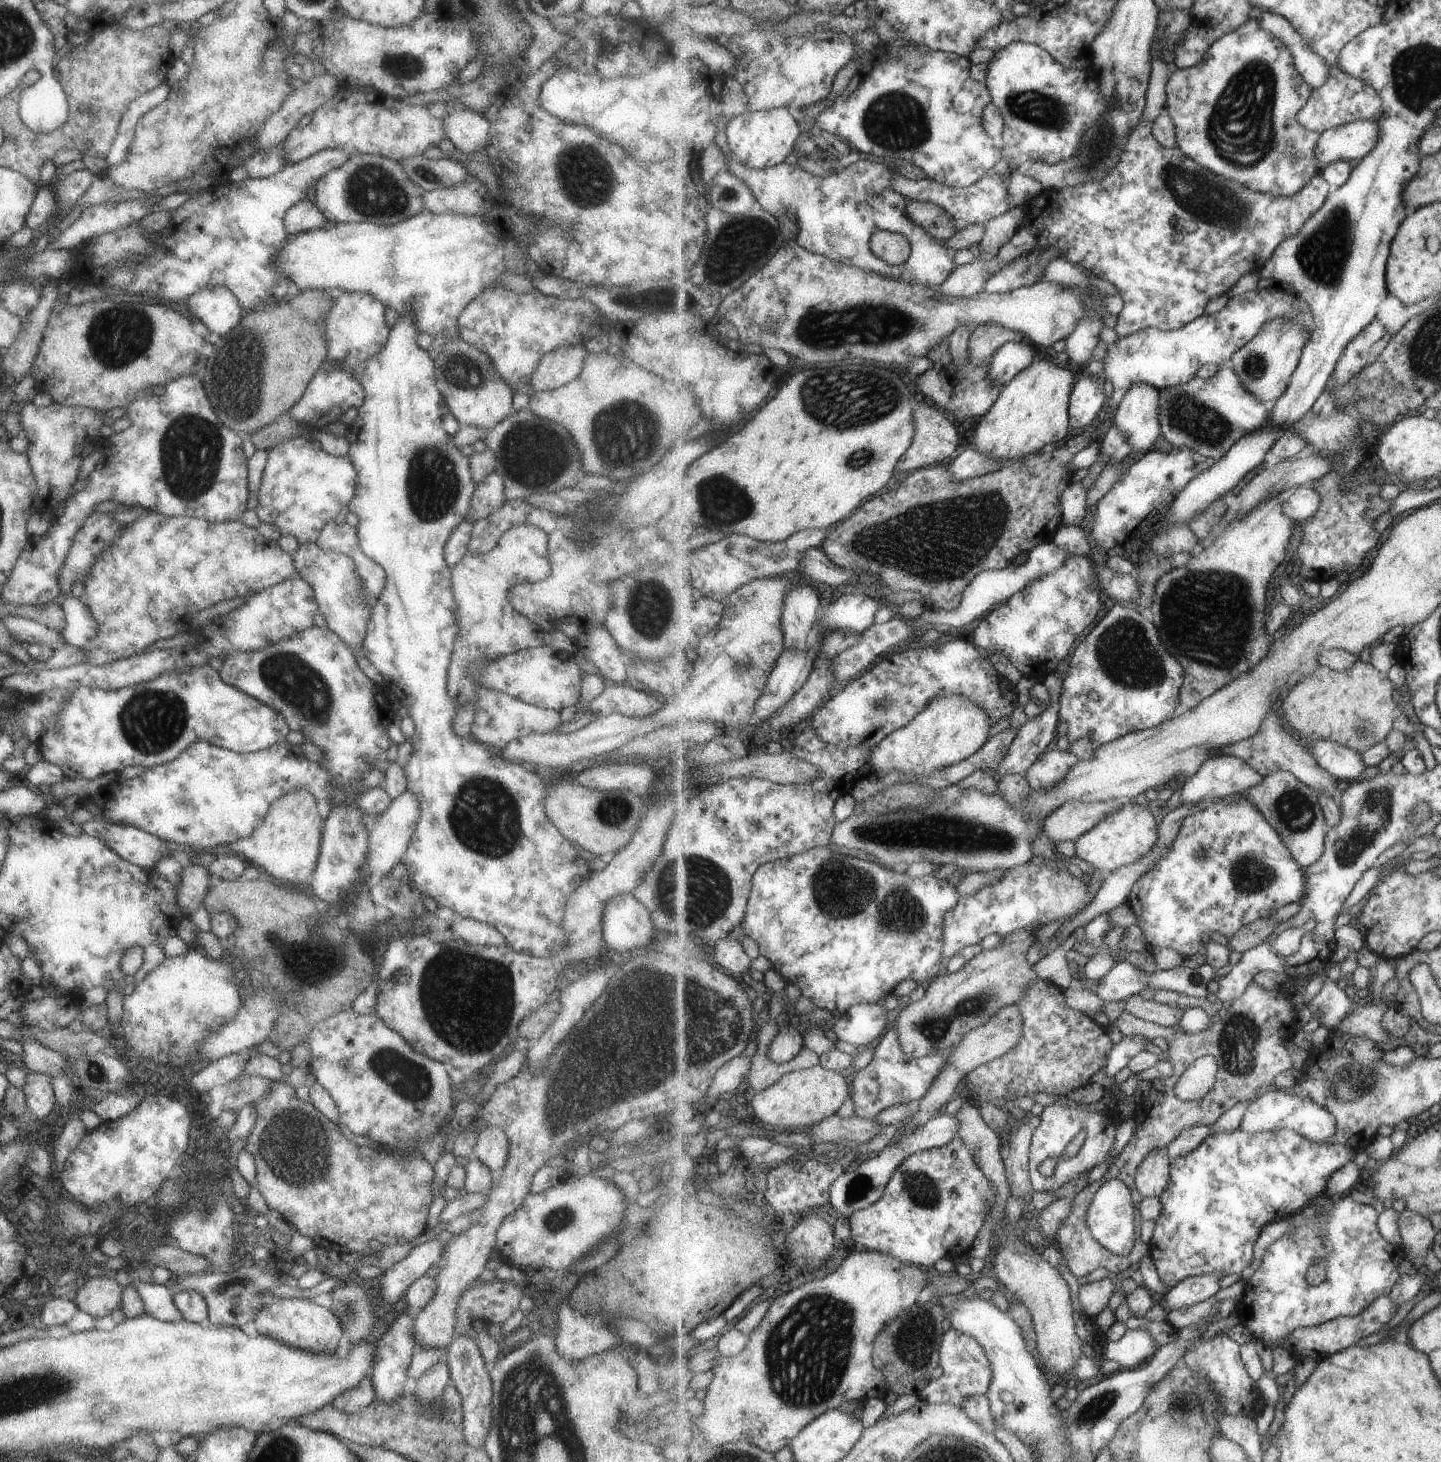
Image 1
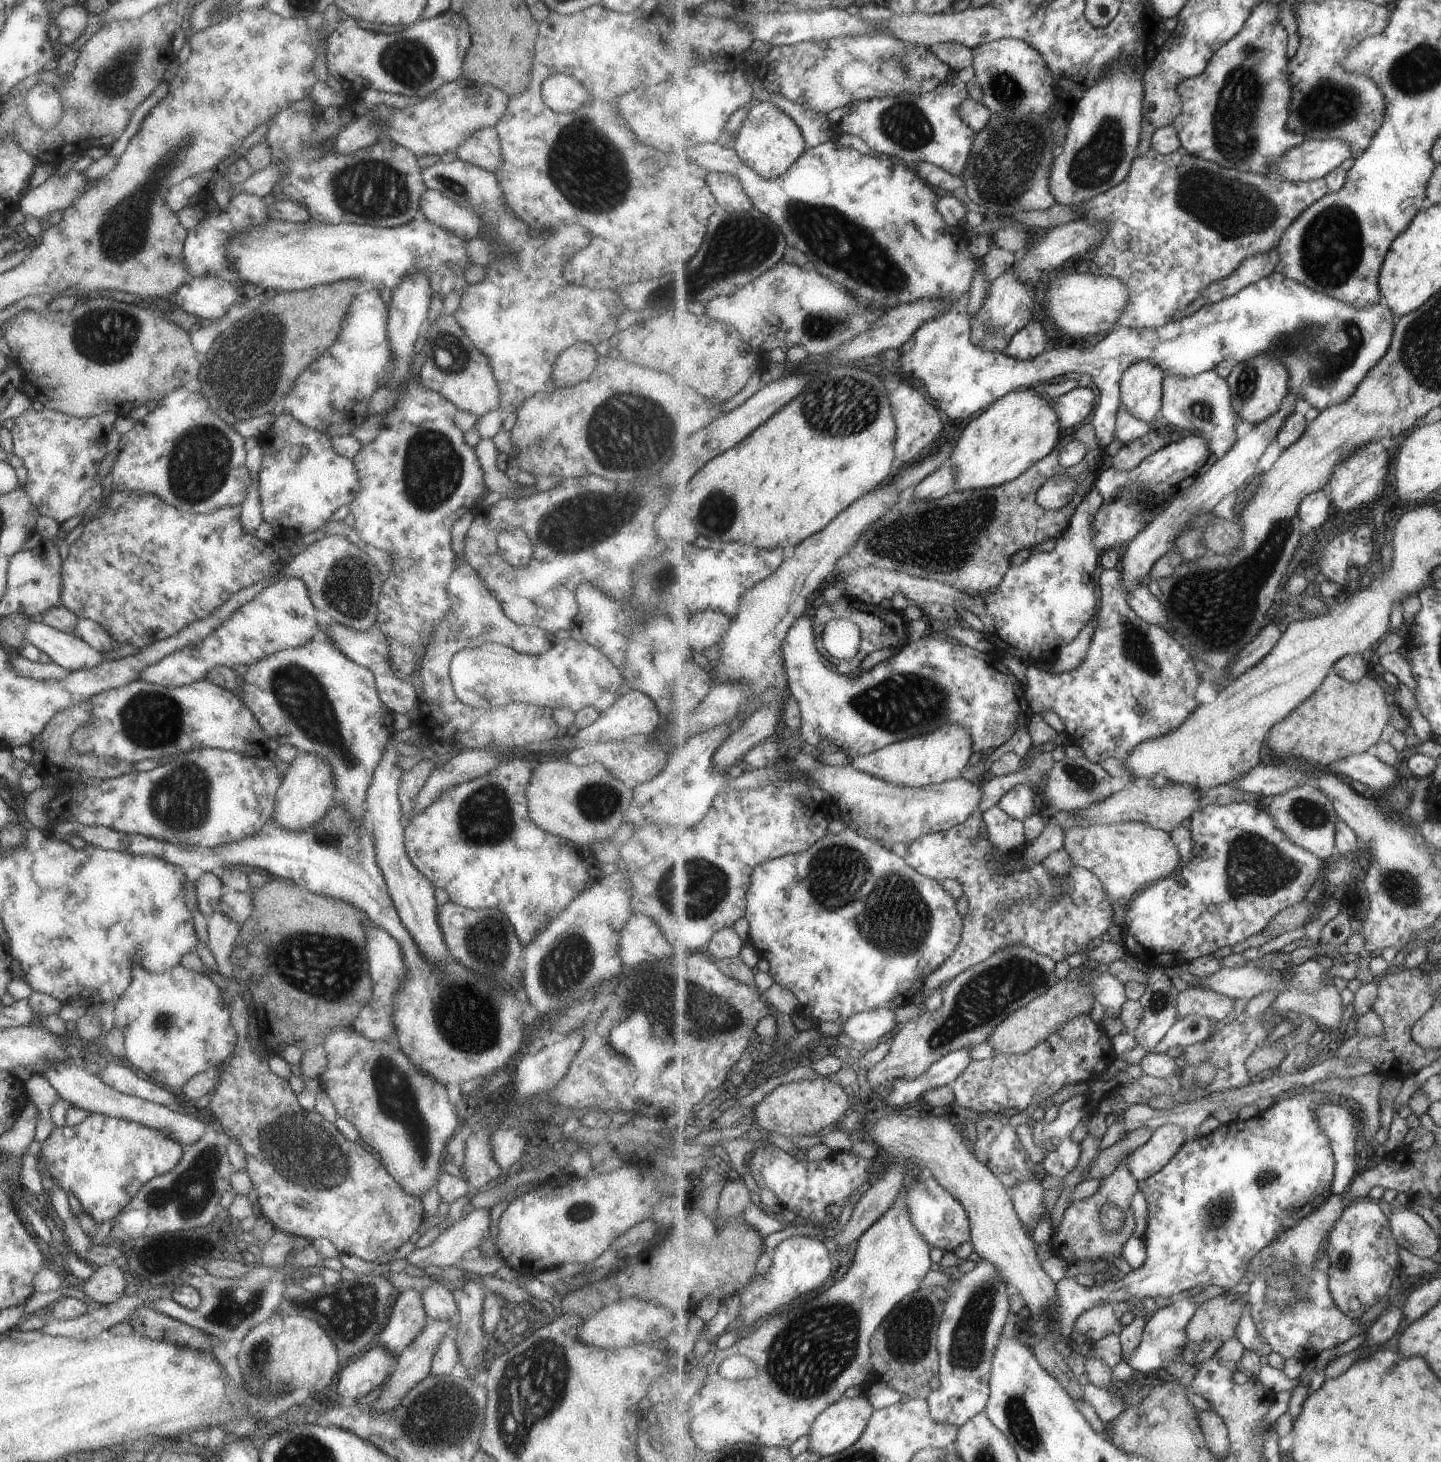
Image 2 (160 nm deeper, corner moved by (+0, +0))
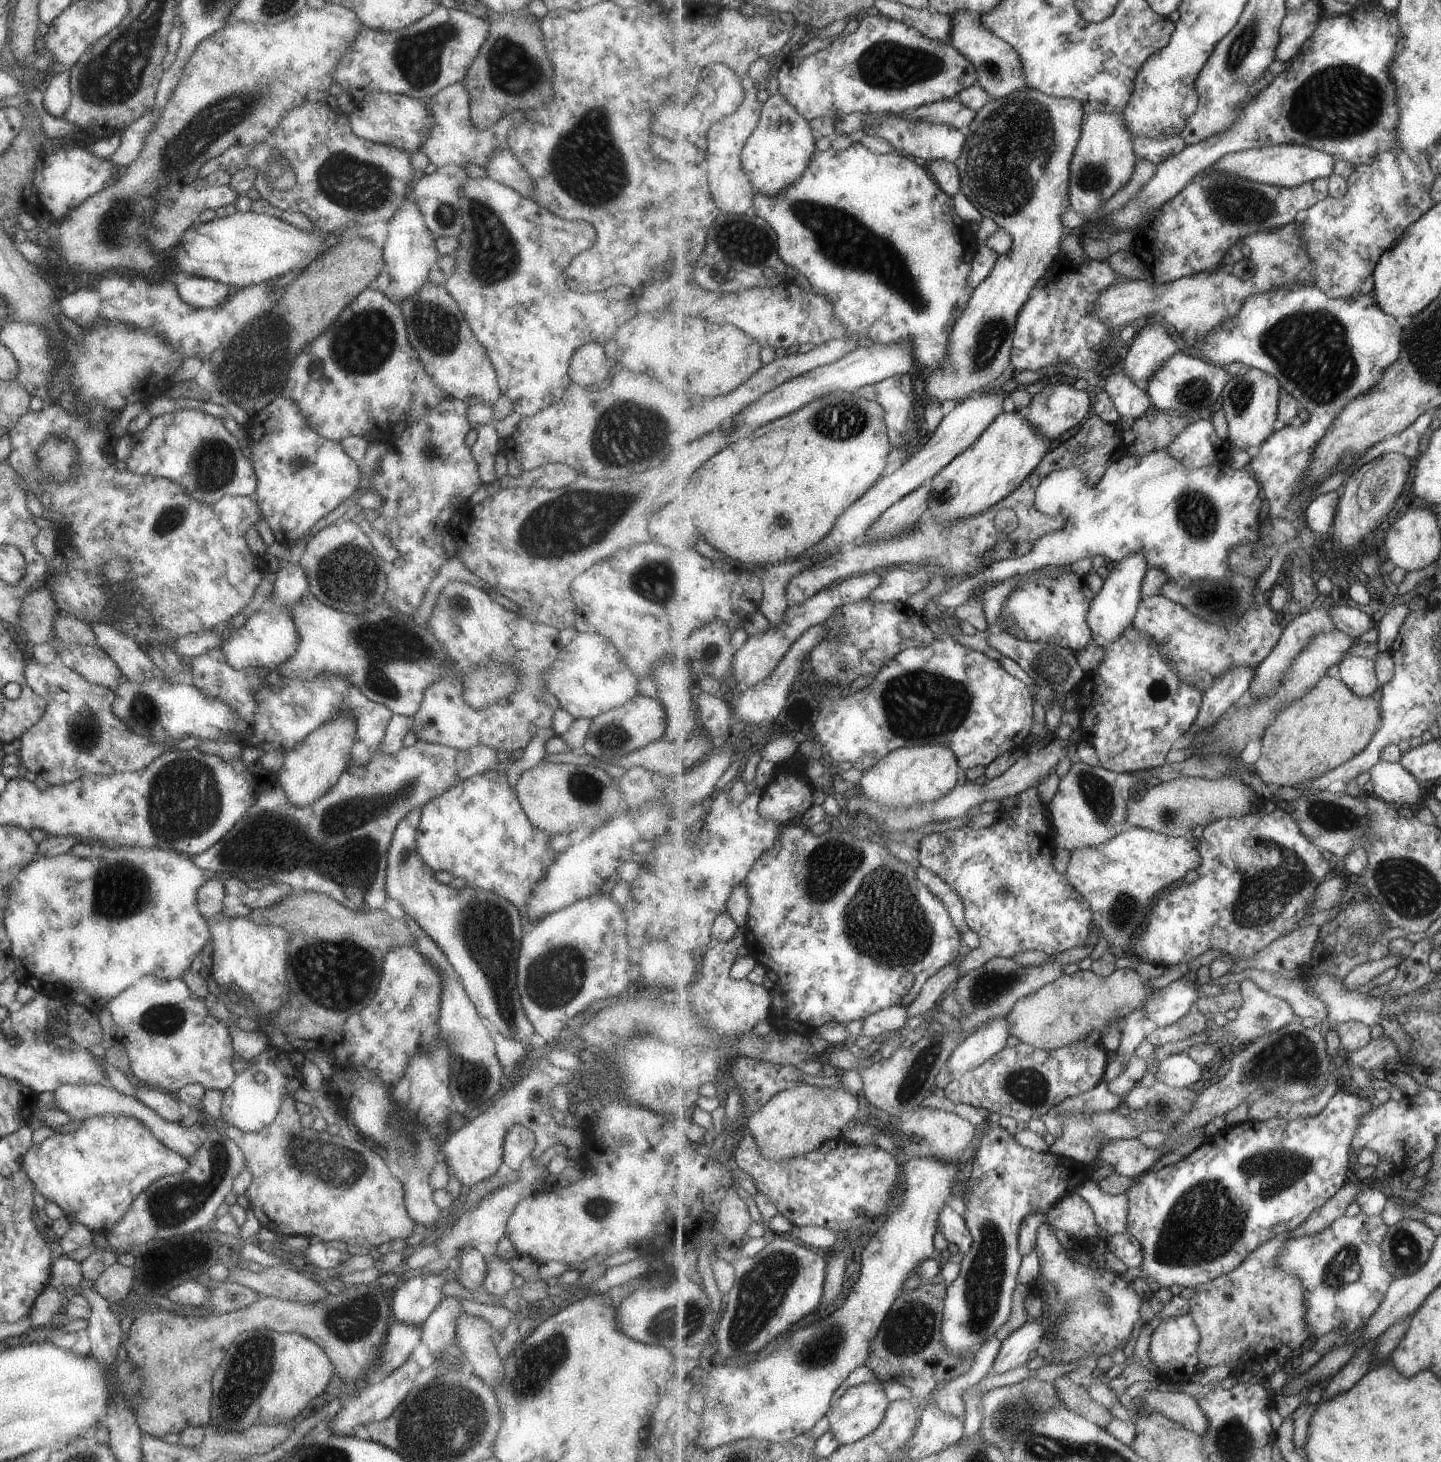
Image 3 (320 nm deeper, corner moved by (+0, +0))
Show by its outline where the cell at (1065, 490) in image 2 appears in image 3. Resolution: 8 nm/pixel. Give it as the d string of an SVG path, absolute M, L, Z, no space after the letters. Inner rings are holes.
M1168 447L1153 449L1144 455L1126 454L1106 470L1101 482L1095 486L1090 484L1088 474L1077 467L1052 472L1038 486L1036 508L1045 515L1065 517L1067 526L1043 535L1022 557L995 562L973 576L961 578L930 601L937 601L938 605L953 609L970 598L975 586L981 586L982 591L986 587L985 582L995 585L1044 567L1069 567L1077 561L1095 556L1103 556L1116 564L1133 553L1141 553L1148 560L1149 569L1162 570L1169 581L1177 584L1192 585L1196 580L1223 580L1232 570L1230 554L1233 547L1249 543L1263 544L1259 540L1259 514L1263 510L1261 488L1257 477L1247 468L1237 469L1228 462L1225 474L1219 464L1192 469L1181 462Z

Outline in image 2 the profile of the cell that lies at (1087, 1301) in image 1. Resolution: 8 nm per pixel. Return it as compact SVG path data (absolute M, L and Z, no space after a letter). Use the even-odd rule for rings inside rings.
M1125 1302L1100 1305L1083 1313L1075 1323L1074 1329L1077 1334L1084 1336L1085 1342L1092 1348L1095 1342L1109 1334L1120 1336L1124 1329L1121 1318L1129 1309L1134 1314L1137 1311L1135 1304L1130 1306Z

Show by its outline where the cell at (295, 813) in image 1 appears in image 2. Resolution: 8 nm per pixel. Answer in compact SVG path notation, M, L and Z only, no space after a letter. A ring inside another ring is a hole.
M308 752L298 753L288 763L287 768L274 794L271 819L286 831L302 831L315 826L333 802L332 794L335 790L333 773L327 759Z

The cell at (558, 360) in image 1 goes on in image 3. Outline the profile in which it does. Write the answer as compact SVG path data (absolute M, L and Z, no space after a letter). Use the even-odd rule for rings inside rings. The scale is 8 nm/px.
M585 343L571 355L568 377L573 384L593 388L603 384L611 368L611 361L603 353L602 345Z

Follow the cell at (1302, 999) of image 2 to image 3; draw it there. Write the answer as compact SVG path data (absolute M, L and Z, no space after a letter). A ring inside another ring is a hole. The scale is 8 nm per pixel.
M1243 979L1239 984L1239 990L1244 996L1244 1005L1237 1011L1237 1016L1232 1021L1220 1024L1217 1018L1210 1018L1206 1026L1208 1031L1208 1043L1217 1044L1221 1049L1218 1055L1228 1050L1229 1044L1241 1040L1242 1044L1250 1044L1262 1036L1274 1033L1288 1025L1291 1021L1291 1003L1285 999L1274 997L1260 989L1254 980Z

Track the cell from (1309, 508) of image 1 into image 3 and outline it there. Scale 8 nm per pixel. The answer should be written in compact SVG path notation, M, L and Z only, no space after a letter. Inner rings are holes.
M1341 488L1319 495L1307 507L1306 517L1310 528L1317 534L1325 534L1334 525L1342 497Z

